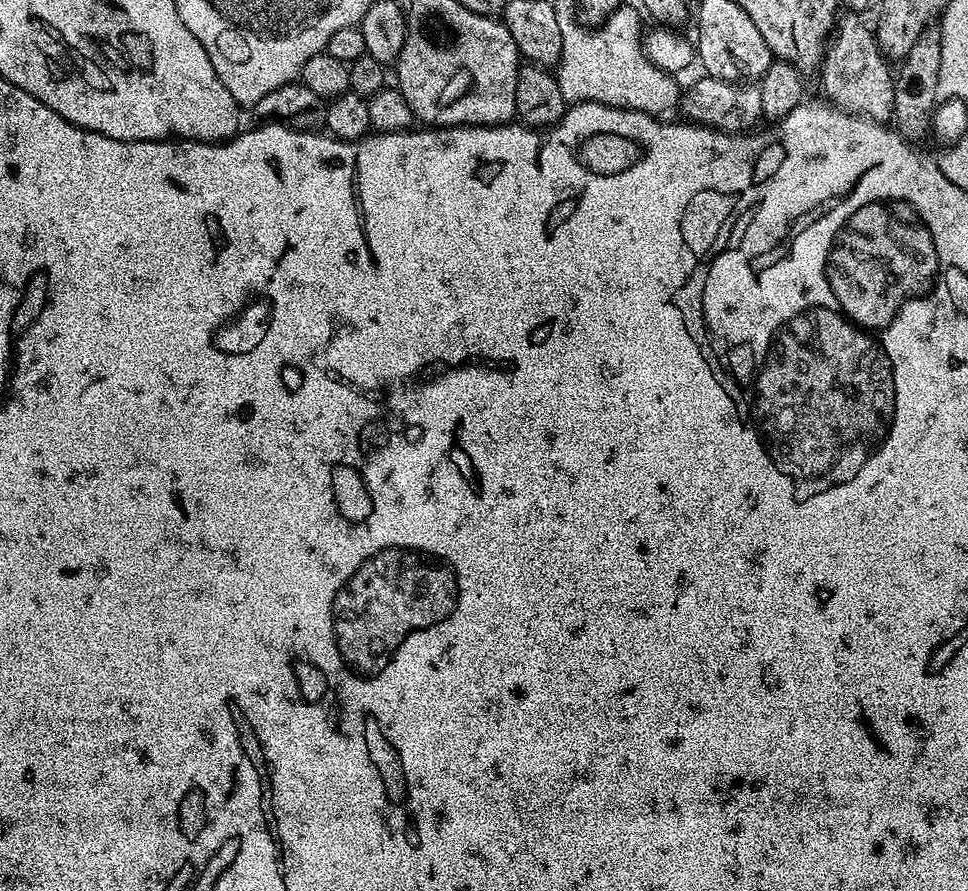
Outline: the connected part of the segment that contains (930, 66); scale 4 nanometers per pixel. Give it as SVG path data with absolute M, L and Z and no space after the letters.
M929 26L910 46L910 54L899 61L894 72L892 89L894 90L894 110L892 120L894 127L905 140L920 142L924 135L929 135L932 127L932 114L938 103L938 70L942 66L942 46L940 45L940 29Z

